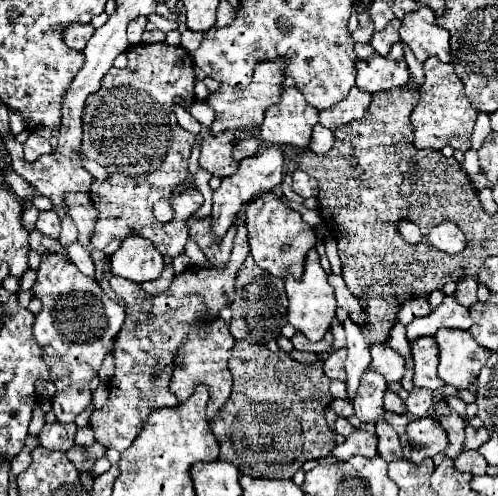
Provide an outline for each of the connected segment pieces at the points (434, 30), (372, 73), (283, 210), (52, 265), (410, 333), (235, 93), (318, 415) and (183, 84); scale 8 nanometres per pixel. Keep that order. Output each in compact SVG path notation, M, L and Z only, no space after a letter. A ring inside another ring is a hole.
M422 6L416 12L406 14L400 26L400 38L416 54L418 62L438 56L442 62L450 62L450 36L434 20L432 8Z
M402 42L394 44L388 56L380 56L374 52L366 60L356 60L354 66L356 86L370 94L406 86L410 80L410 70L402 52Z
M264 192L254 202L248 204L246 228L248 228L250 254L262 270L266 270L278 278L284 278L286 274L292 274L294 278L302 278L306 254L308 254L308 250L312 250L316 246L316 234L300 218L298 212L290 210L274 192Z
M42 254L38 278L32 290L36 292L36 298L42 300L42 312L34 320L34 338L42 346L42 358L50 366L50 380L56 384L56 396L52 398L54 414L60 422L74 422L76 416L92 402L90 382L98 376L98 368L108 354L116 334L120 332L126 314L124 308L112 302L94 278L84 276L66 254Z
M444 296L444 302L428 316L414 320L406 326L406 340L418 340L424 336L434 336L434 332L442 328L460 328L470 330L472 318L468 314L468 308L460 306L452 296Z
M272 60L272 62L262 62L256 66L256 72L252 76L252 84L246 88L232 88L228 84L222 84L220 90L216 94L212 94L208 98L208 106L212 106L216 110L216 120L212 124L214 134L226 132L226 130L242 130L242 128L258 128L264 120L264 112L268 106L278 104L280 94L284 90L282 82L286 78L286 74L282 72L282 64L284 60Z
M236 340L230 358L230 372L234 378L232 394L222 410L210 420L210 426L220 442L220 460L232 462L242 474L252 478L292 478L296 470L314 458L324 458L334 448L334 432L328 428L324 410L332 402L328 390L330 378L322 372L322 362L300 364L284 350L270 352L266 346Z
M166 42L130 46L126 56L128 66L124 70L112 68L104 76L100 90L86 100L82 118L82 158L98 162L108 172L104 182L94 180L90 188L90 200L98 208L98 224L94 226L90 248L104 250L114 238L124 240L138 234L148 238L162 256L174 258L184 252L188 242L184 220L204 204L198 190L172 194L186 180L190 150L196 142L194 134L176 122L172 110L178 98L188 106L194 100L194 62L182 46L170 46ZM158 200L172 202L176 212L172 222L156 222L152 206Z

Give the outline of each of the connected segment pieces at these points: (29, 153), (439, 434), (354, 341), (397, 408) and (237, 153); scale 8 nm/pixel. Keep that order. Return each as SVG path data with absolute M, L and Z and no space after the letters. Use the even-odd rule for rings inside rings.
M30 134L24 142L24 158L26 162L34 162L38 156L50 152L50 142L38 134Z
M418 418L408 424L408 438L410 438L410 454L414 464L422 464L424 458L432 458L442 452L448 444L446 432L438 428L432 418Z
M344 320L344 330L346 330L346 374L348 374L348 394L350 394L350 402L354 400L354 392L360 386L360 376L362 372L370 366L370 344L366 342L366 338L360 332L360 326L356 326L352 320Z
M386 390L386 394L384 394L384 410L396 412L396 414L406 414L406 404L398 394Z
M256 138L240 140L240 142L236 142L236 146L234 146L234 150L232 150L232 158L234 158L236 162L240 162L240 160L244 160L244 158L254 156L258 150L260 150L260 140L256 140Z

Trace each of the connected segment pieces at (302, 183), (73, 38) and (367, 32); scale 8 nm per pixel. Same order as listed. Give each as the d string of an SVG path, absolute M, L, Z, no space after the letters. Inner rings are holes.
M294 170L292 176L294 176L292 188L294 188L296 194L300 194L302 198L312 198L312 196L318 194L318 184L316 184L316 180L312 176L308 176L302 170Z
M68 24L62 32L62 38L70 48L82 50L88 44L94 31L92 24Z
M360 12L360 26L358 26L358 30L352 34L352 38L354 38L356 42L368 42L368 40L372 38L372 34L374 34L374 24L368 22L368 14L366 14L366 12Z

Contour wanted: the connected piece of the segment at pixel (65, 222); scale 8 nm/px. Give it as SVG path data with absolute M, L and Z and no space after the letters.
M68 216L62 218L62 234L60 234L58 242L64 244L64 246L68 246L68 244L76 242L76 238L78 238L78 228L74 228L74 222Z

